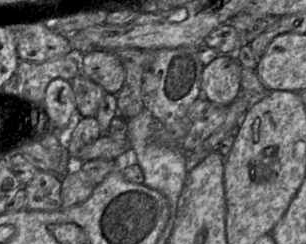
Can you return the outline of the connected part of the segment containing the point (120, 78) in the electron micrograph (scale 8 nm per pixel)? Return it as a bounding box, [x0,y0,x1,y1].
[80,49,125,95]

